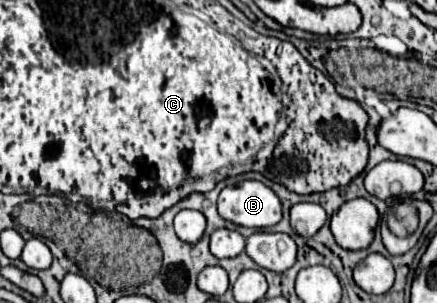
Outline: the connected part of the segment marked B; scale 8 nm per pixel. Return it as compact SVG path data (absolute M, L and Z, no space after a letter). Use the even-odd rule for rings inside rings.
M245 180L237 186L227 186L219 194L219 214L221 218L237 224L237 226L249 226L249 228L269 228L275 226L281 220L281 202L277 194L267 188L263 182L257 180Z

